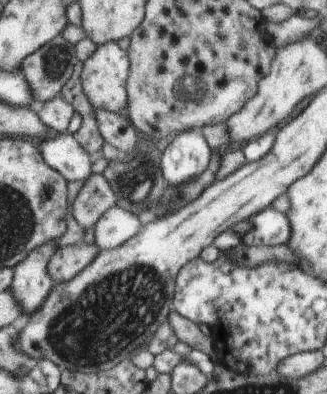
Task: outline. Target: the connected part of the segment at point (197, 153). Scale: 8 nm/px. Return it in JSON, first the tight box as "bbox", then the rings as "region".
{"bbox":[159,129,211,186],"region":[[[201,129],[181,131],[168,142],[159,156],[159,168],[168,186],[177,186],[199,177],[208,168],[211,150]]]}

